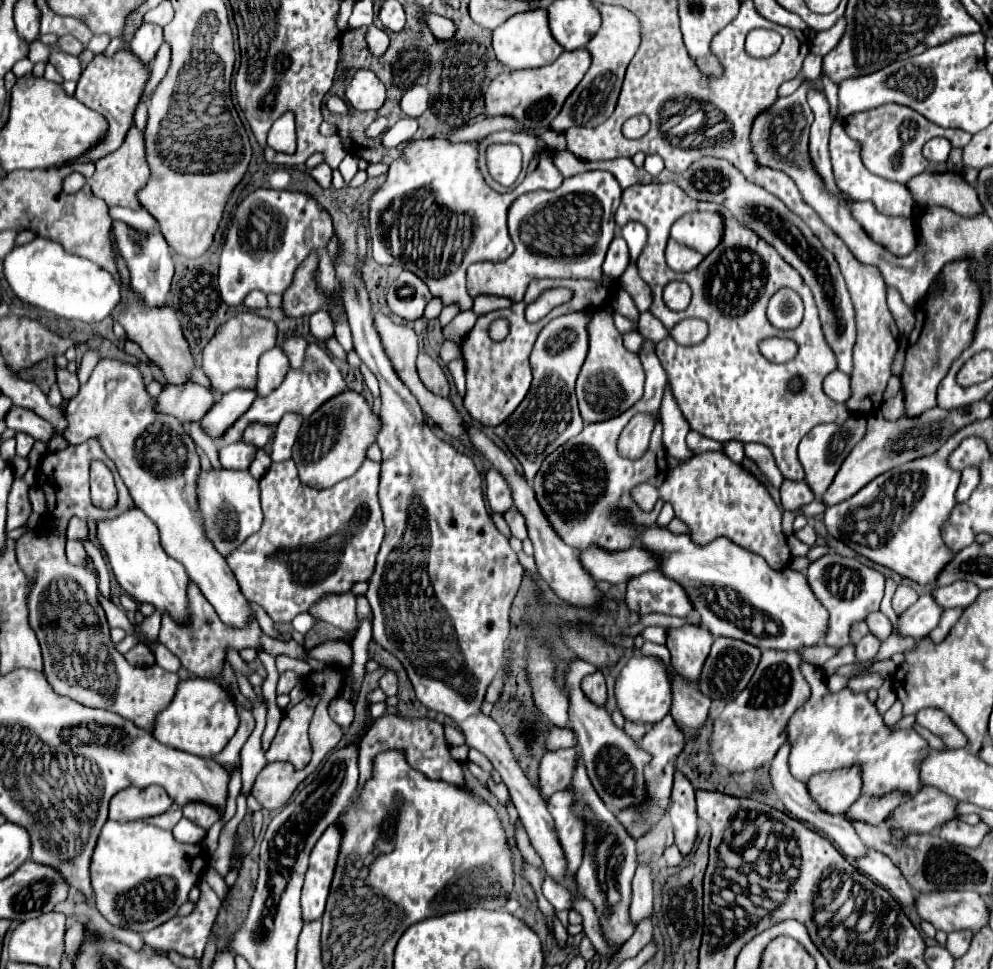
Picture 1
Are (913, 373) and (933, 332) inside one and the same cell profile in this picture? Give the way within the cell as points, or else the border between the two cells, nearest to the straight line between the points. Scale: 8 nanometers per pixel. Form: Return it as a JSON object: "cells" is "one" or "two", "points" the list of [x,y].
{"cells":"one","points":[[914,366]]}

